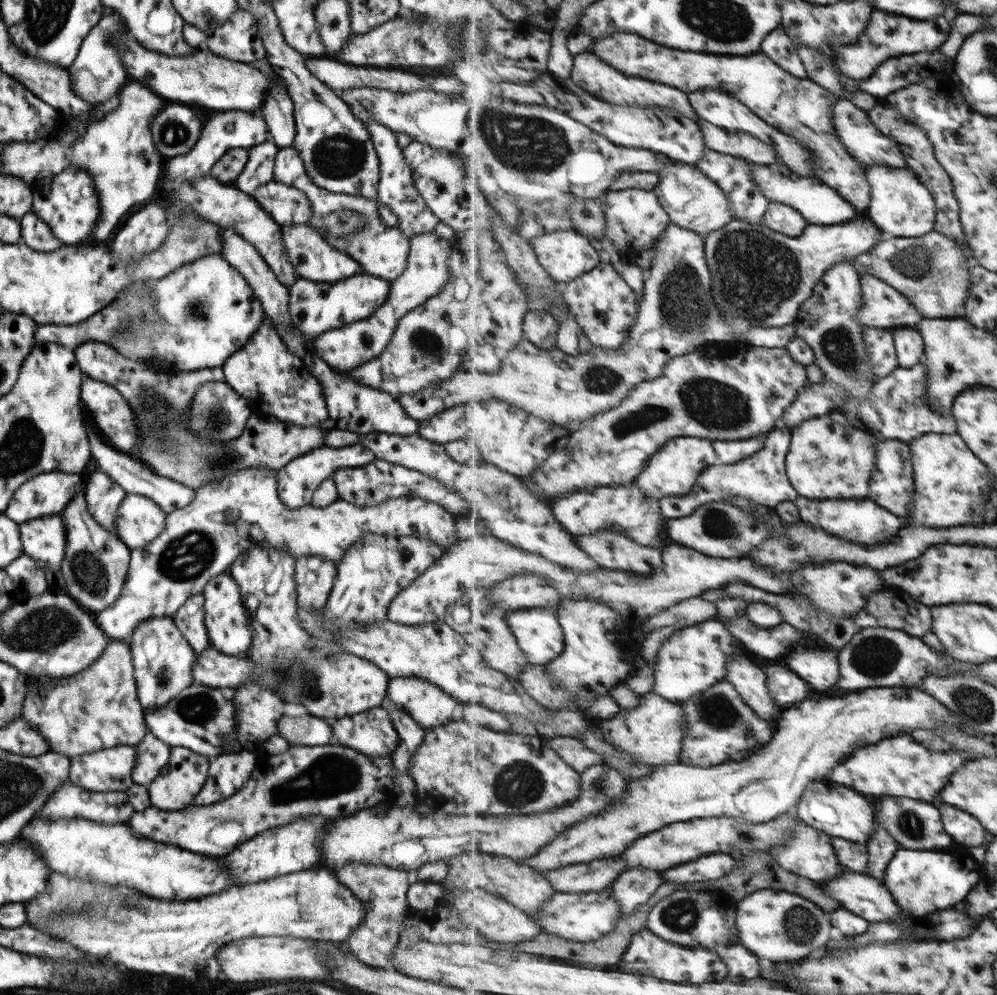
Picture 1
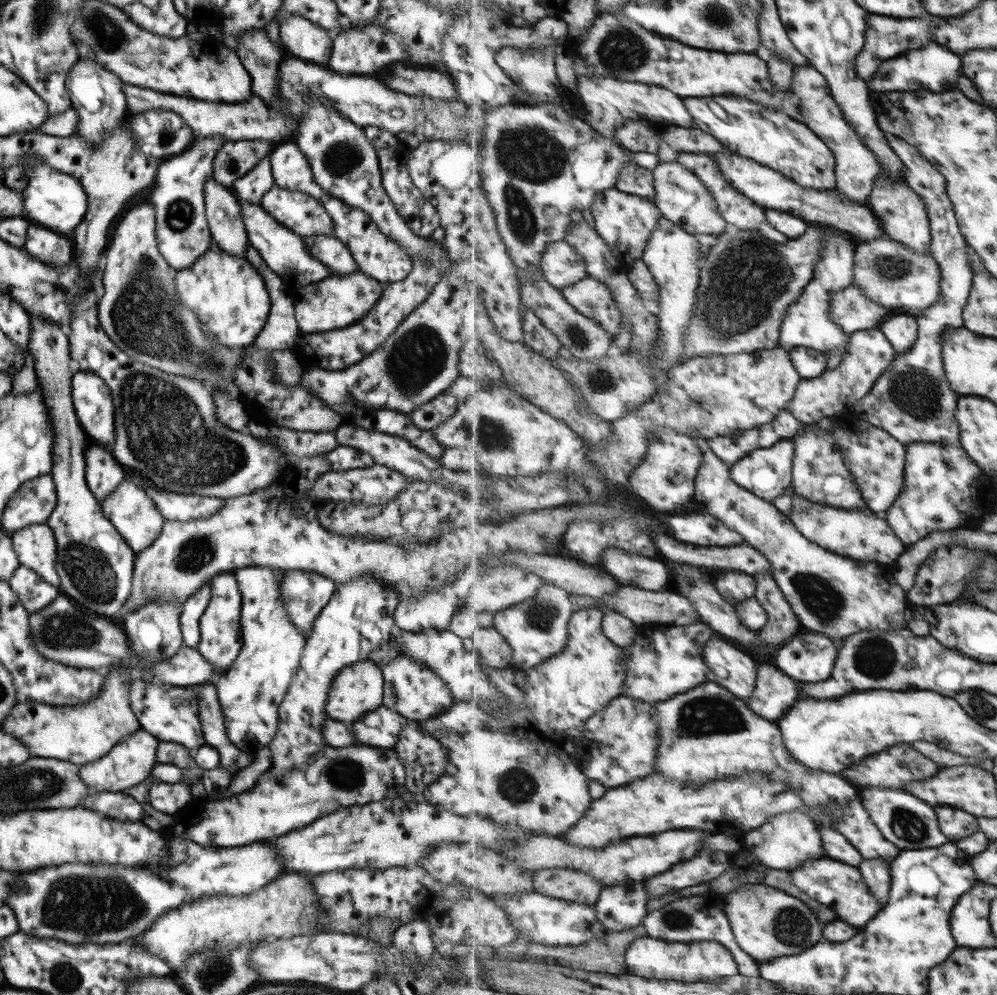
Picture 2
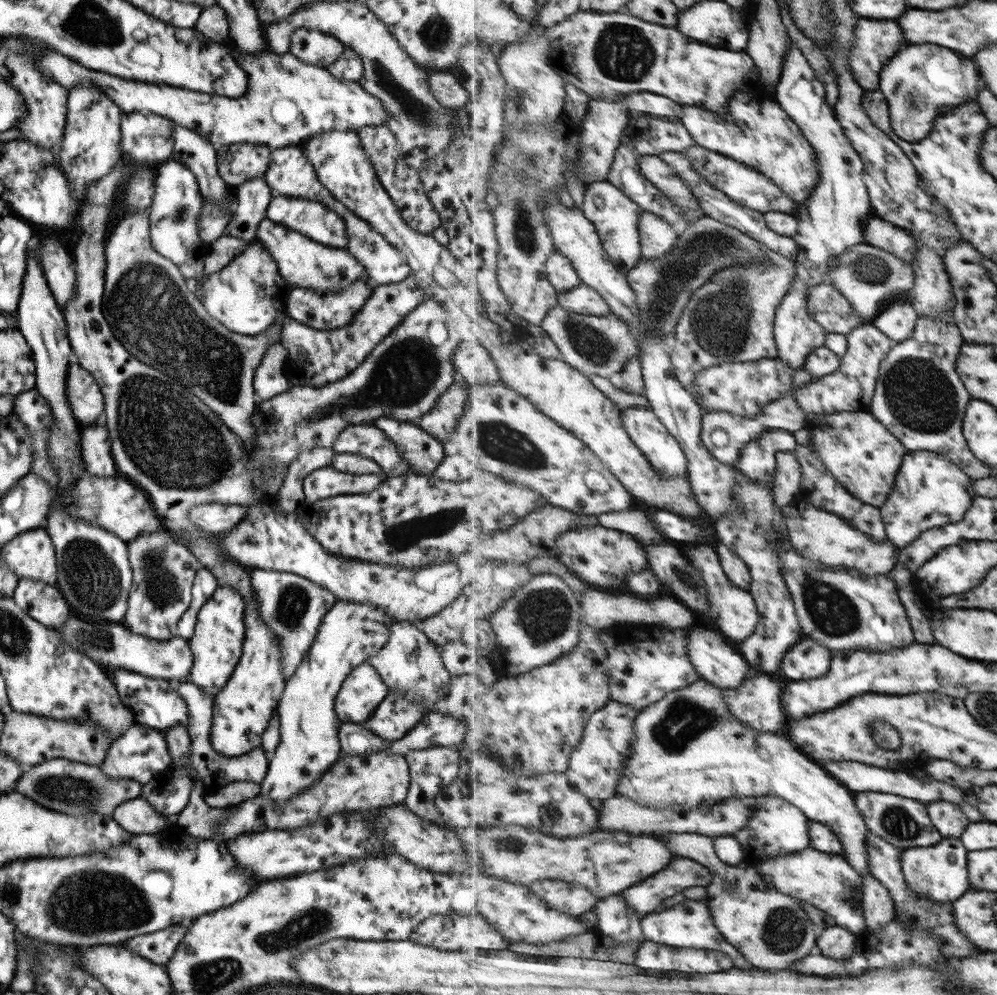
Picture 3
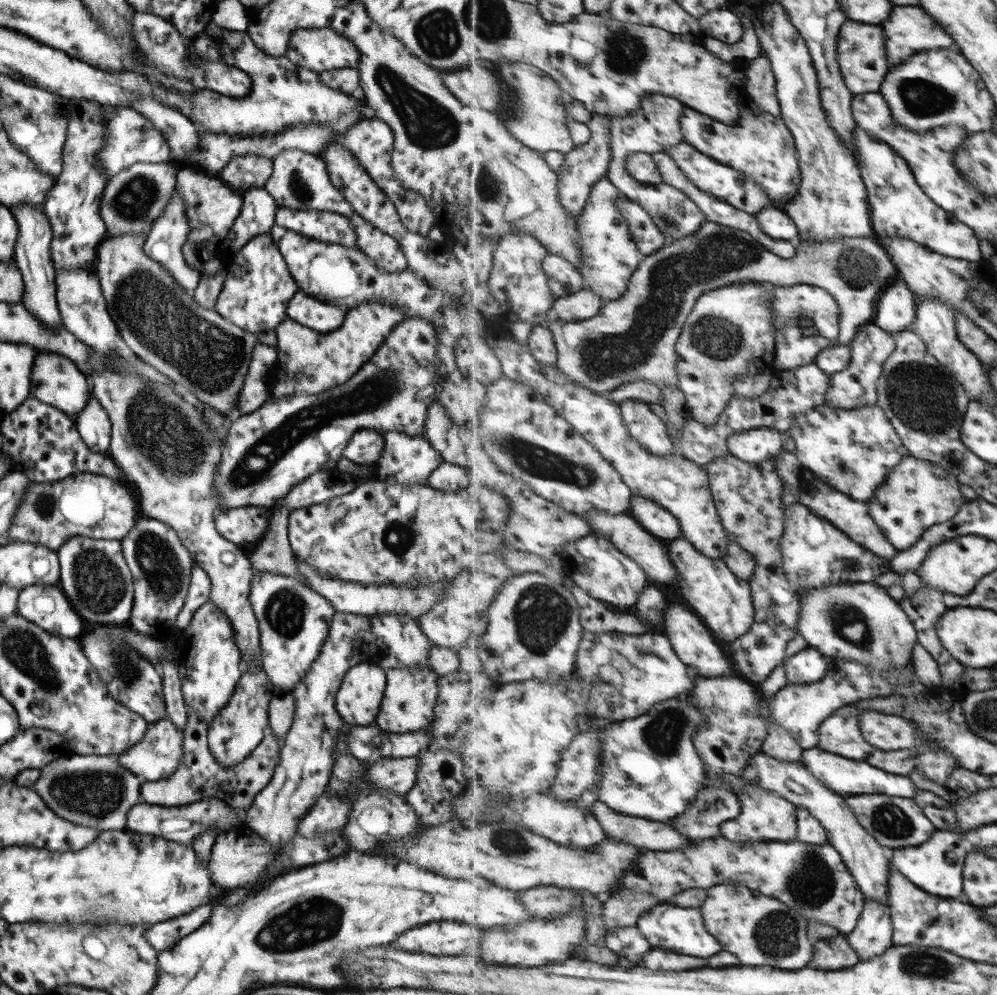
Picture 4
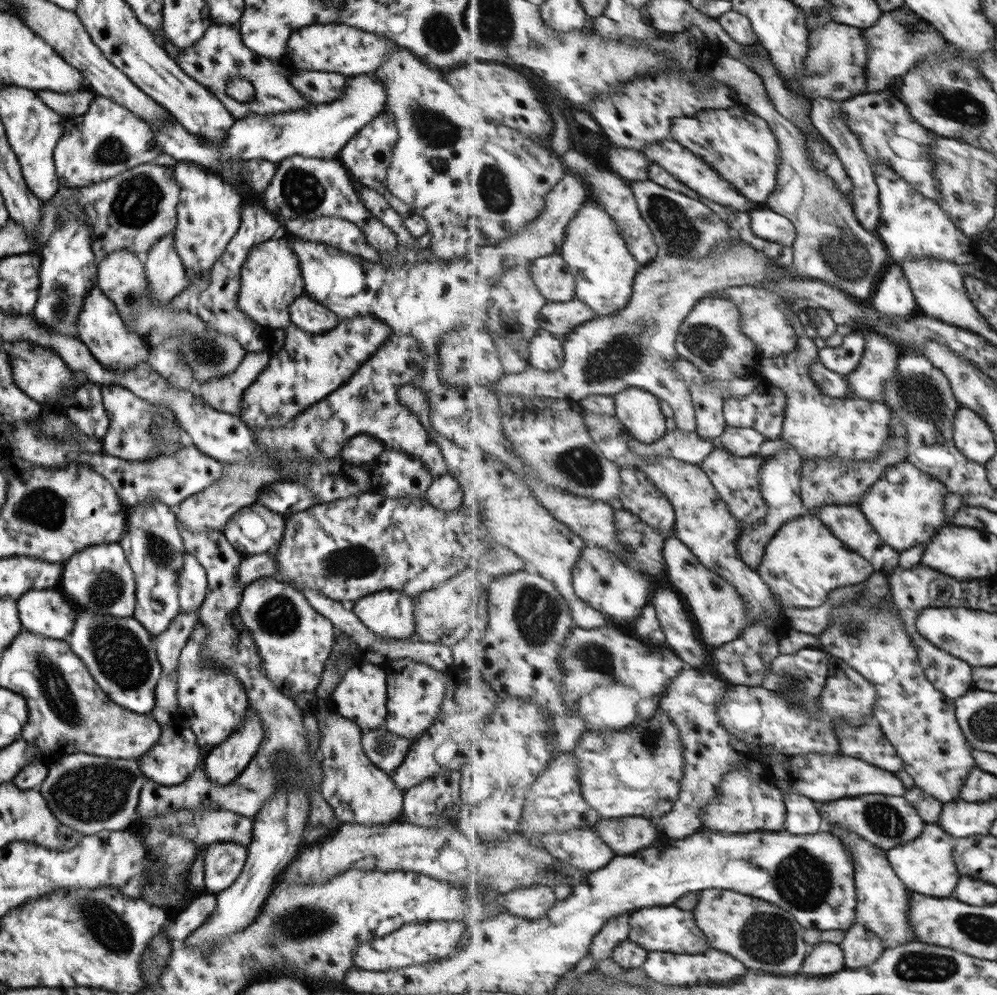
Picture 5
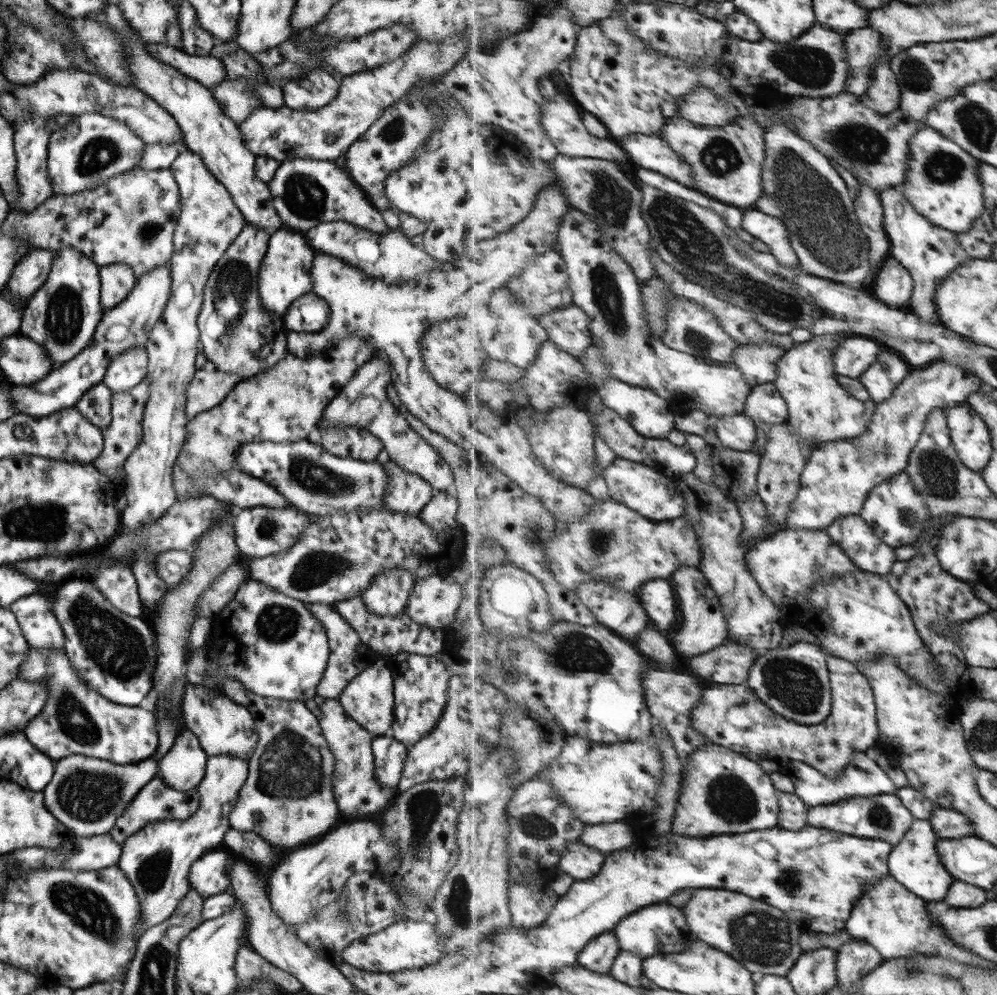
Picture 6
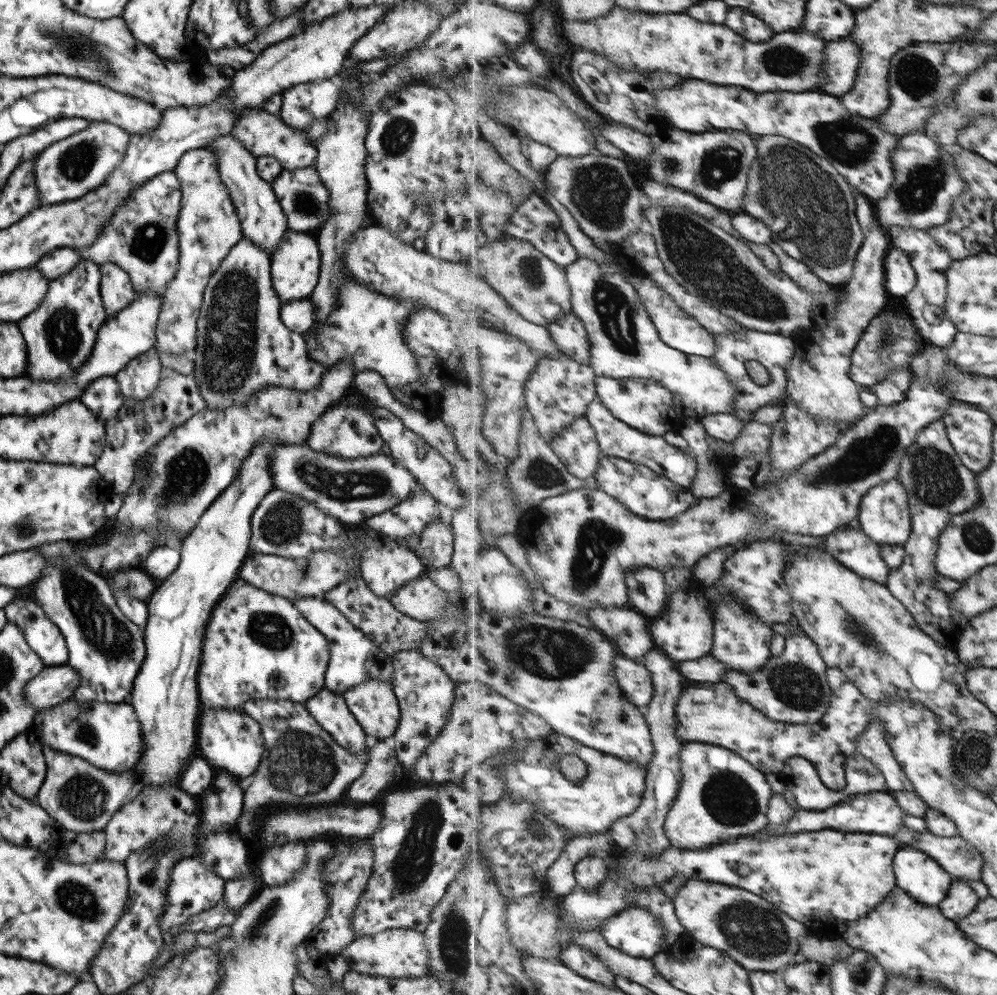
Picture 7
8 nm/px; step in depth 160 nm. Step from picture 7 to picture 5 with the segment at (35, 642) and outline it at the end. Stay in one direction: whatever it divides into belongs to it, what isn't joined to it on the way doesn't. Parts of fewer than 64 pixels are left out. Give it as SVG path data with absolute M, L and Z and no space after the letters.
M57 587L25 592L15 604L21 628L33 634L63 641L73 628L74 609Z

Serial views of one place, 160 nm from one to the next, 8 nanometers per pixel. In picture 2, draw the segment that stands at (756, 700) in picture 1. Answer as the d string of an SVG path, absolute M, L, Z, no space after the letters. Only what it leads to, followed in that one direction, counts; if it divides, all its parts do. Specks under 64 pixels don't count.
M713 637L704 646L704 659L709 667L708 680L720 683L748 702L756 689L759 670L751 656L733 644Z

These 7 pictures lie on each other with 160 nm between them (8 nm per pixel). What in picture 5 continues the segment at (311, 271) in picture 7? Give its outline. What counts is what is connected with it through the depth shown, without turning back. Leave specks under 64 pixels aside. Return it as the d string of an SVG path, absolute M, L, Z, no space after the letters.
M281 232L275 237L256 244L241 265L239 273L238 307L251 322L269 330L287 329L290 324L288 308L299 296L303 295L303 283L297 256L293 254L286 234Z

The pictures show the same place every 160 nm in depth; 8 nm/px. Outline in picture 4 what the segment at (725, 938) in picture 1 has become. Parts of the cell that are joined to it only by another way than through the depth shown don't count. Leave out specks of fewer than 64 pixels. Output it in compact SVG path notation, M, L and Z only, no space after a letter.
M661 904L661 906L655 906L655 908L645 911L638 920L637 926L643 936L649 940L652 948L661 946L661 948L667 948L677 954L709 958L709 956L719 954L721 950L724 952L724 948L719 939L708 931L703 918L701 910L697 910L697 908L677 908L671 904Z

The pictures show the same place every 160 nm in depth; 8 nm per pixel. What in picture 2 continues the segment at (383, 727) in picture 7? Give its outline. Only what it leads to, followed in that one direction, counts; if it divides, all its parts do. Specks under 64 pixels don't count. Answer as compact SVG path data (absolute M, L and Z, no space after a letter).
M367 659L354 662L342 668L334 676L324 702L325 712L328 714L329 719L351 724L369 711L375 710L382 705L382 690L380 667Z

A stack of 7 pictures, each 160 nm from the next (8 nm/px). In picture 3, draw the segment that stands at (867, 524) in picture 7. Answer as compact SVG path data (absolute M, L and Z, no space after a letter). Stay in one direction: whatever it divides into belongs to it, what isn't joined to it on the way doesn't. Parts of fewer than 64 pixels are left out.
M929 450L908 452L897 473L896 487L880 508L888 539L902 549L916 542L925 531L959 522L975 496L978 494L974 491L974 479L947 456Z

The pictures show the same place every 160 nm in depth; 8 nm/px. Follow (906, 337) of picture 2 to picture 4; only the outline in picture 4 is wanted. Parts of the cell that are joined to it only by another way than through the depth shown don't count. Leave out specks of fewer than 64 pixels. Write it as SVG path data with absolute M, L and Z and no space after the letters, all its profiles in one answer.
M897 277L897 280L883 293L878 300L875 319L876 326L892 333L914 329L917 320L918 299L908 285Z

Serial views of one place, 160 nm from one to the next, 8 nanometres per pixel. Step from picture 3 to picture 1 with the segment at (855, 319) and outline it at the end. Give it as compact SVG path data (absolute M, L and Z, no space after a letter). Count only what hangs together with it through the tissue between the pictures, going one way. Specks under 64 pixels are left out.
M874 275L860 276L863 289L863 306L857 321L863 327L894 330L895 328L917 329L925 317L915 305L897 289Z

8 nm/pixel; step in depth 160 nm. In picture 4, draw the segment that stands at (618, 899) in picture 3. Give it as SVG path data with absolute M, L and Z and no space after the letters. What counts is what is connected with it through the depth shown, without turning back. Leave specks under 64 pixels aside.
M622 926L612 930L607 933L604 944L631 962L644 962L644 956L652 949L651 943L638 926Z

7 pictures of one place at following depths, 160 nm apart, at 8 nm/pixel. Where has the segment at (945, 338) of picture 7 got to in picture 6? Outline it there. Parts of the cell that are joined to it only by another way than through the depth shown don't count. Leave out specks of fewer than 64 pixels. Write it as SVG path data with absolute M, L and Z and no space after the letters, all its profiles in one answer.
M892 186L889 190L884 190L880 197L884 203L885 230L892 241L889 257L899 260L899 263L905 266L914 278L914 294L909 306L910 312L915 313L927 323L943 325L939 318L938 306L935 304L937 287L959 266L972 260L972 257L960 245L956 233L927 220L905 198L901 186Z

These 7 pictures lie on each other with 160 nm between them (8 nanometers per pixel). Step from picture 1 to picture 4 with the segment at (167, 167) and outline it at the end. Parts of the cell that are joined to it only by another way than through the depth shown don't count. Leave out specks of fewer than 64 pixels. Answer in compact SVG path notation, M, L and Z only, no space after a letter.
M174 187L174 193L168 200L168 205L152 222L151 228L145 235L142 249L149 259L155 260L155 262L159 263L159 265L169 273L169 277L171 277L183 291L194 290L201 278L201 274L197 273L195 269L191 269L191 267L185 263L185 259L183 259L181 247L187 238L188 230L188 222L184 215L184 202Z

